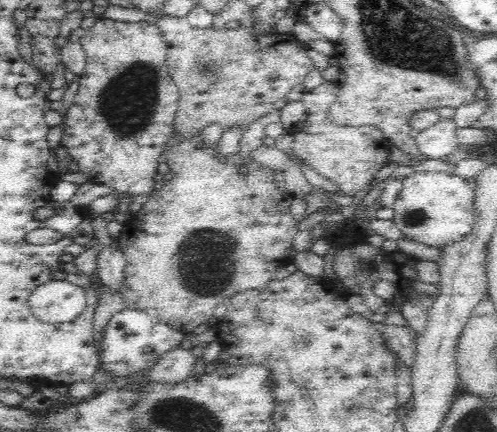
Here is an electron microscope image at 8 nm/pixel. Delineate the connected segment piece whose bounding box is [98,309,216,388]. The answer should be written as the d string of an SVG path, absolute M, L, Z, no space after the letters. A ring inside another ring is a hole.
M122 310L118 311L112 316L109 324L104 332L104 348L103 352L100 350L99 359L102 362L102 368L112 372L114 378L113 384L115 386L125 386L128 388L130 384L135 384L134 376L138 372L142 372L144 368L148 368L160 354L168 352L180 346L180 342L189 339L194 343L211 342L216 339L216 328L211 327L206 332L196 335L192 333L185 334L183 331L174 330L166 323L162 323L157 319L152 319L148 313L141 310ZM128 374L133 374L131 379L126 380Z

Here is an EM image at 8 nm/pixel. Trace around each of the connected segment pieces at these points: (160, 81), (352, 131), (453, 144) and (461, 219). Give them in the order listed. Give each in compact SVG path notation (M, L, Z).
M108 18L97 21L92 28L88 28L87 30L84 30L84 28L74 30L70 41L76 41L77 44L82 46L84 53L86 53L86 68L84 72L81 73L79 89L75 95L75 100L72 106L70 106L67 116L64 117L65 119L61 125L64 129L61 144L66 146L66 150L68 150L71 159L78 162L79 171L84 172L90 182L103 184L112 190L116 190L117 193L136 196L138 199L143 200L160 186L161 180L156 172L160 164L158 158L162 155L162 148L164 148L166 142L175 132L174 120L179 105L178 91L175 82L170 78L169 71L167 70L166 56L168 54L168 46L162 41L162 36L154 24L146 24L144 22L128 24L128 22L114 22L114 20L108 20Z
M329 82L305 93L301 98L305 106L304 114L298 123L290 127L289 132L294 136L293 151L305 164L315 168L324 178L339 184L343 194L354 196L360 190L370 189L378 172L390 162L387 158L390 158L392 144L372 126L336 125L329 117L329 110L338 93L339 85Z
M442 120L432 128L422 131L416 138L419 156L428 160L446 160L450 154L462 149L457 140L457 127L453 120Z
M415 171L403 180L402 190L392 204L393 221L403 237L430 248L441 249L472 232L475 222L473 197L472 188L458 175Z

